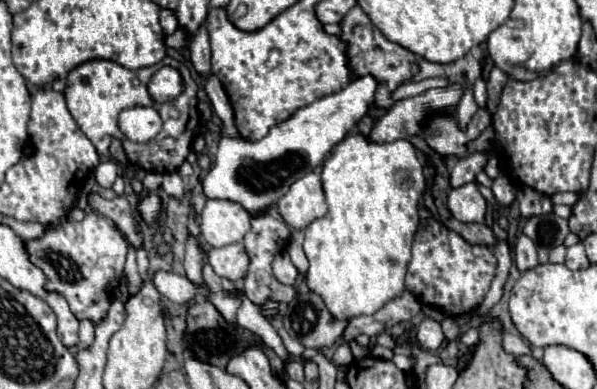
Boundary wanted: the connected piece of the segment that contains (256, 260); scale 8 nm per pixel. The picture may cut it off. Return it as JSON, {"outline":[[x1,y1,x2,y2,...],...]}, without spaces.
{"outline":[[269,213,255,215,251,219,251,231,245,235,245,241,243,241,245,249,251,257,251,265,249,265,249,271,245,277,245,289,243,291,255,305,265,303,267,299,277,299,279,303,289,303,295,297,295,287,287,287,283,283,277,283,277,279,273,277,273,271,271,271,271,261,279,251,283,251,287,247,289,235,291,235,289,227,281,219,271,217]]}

